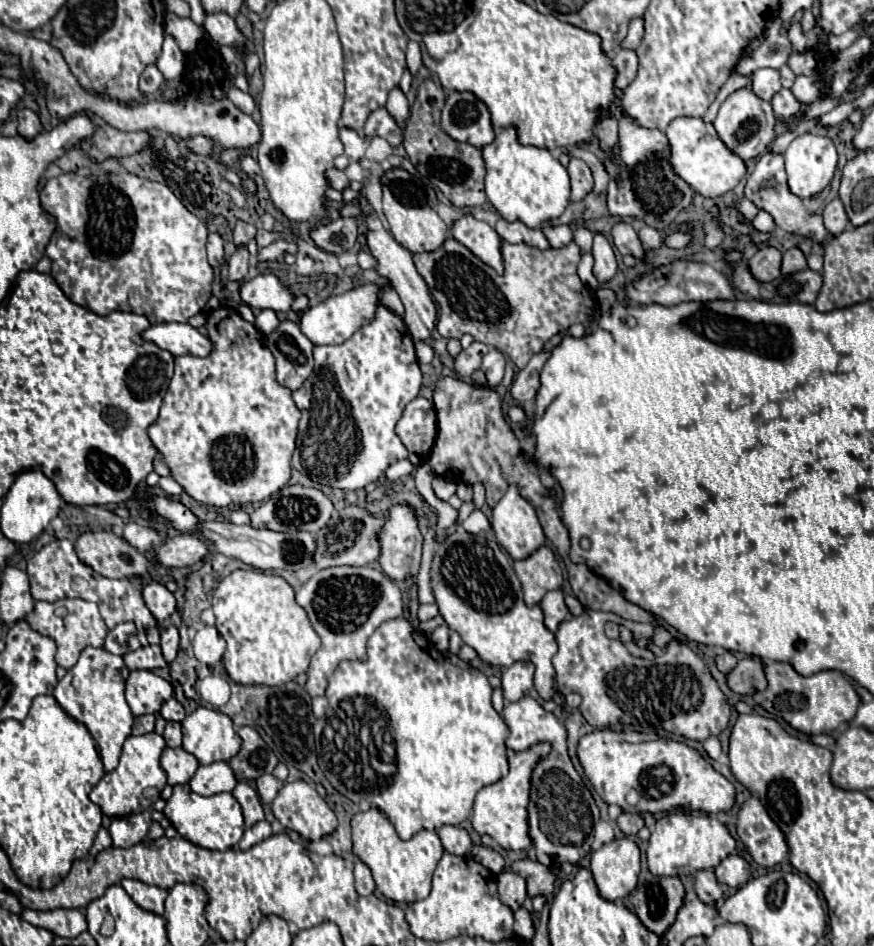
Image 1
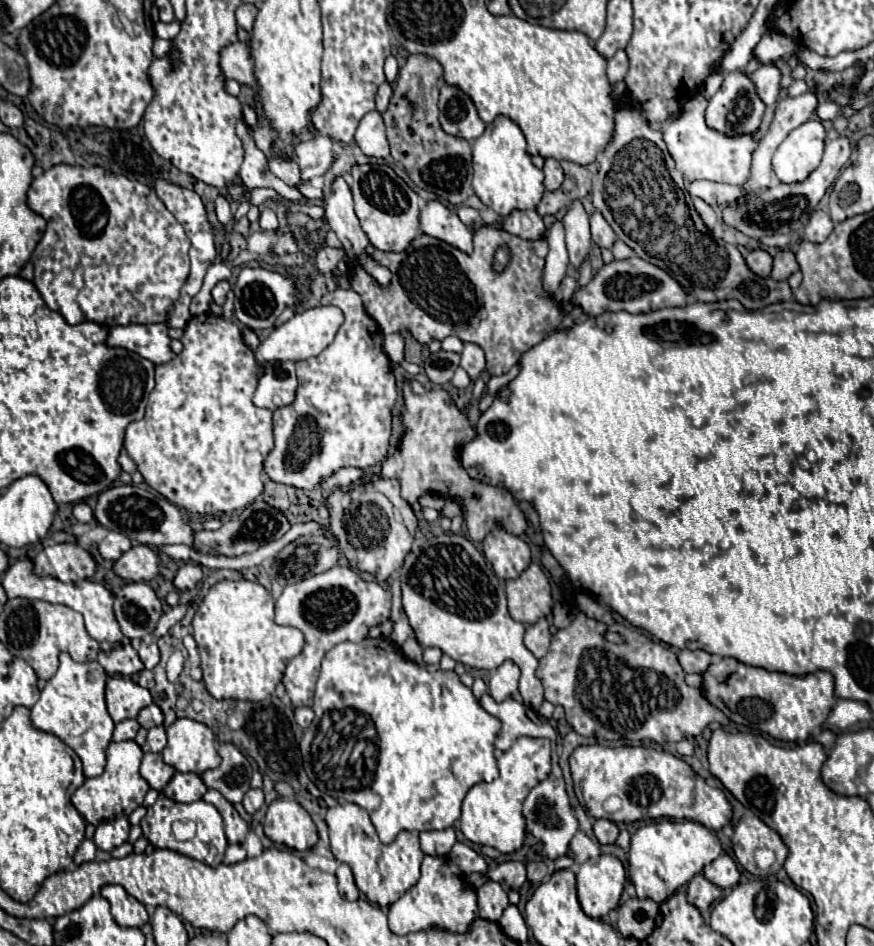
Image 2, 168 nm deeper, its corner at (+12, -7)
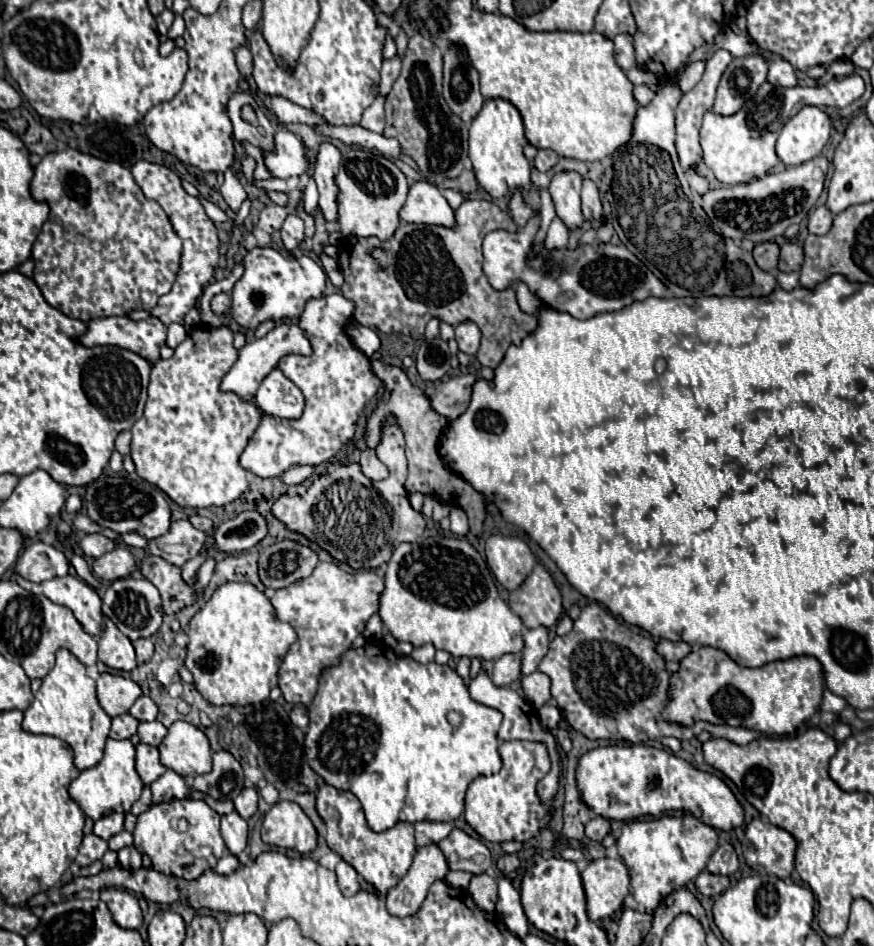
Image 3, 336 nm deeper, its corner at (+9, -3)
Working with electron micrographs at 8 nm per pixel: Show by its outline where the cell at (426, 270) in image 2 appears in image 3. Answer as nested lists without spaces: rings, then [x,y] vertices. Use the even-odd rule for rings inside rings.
[[[469,200],[455,210],[455,226],[427,226],[427,224],[401,224],[389,240],[377,240],[375,236],[359,238],[349,236],[339,244],[339,266],[345,278],[341,286],[343,296],[353,300],[353,318],[369,328],[381,332],[399,332],[411,338],[419,338],[425,332],[425,324],[431,318],[439,318],[451,326],[471,320],[483,332],[483,344],[479,346],[477,360],[483,366],[495,368],[505,350],[511,344],[519,344],[535,326],[537,316],[523,314],[515,300],[515,290],[493,290],[481,270],[483,252],[481,242],[485,232],[511,230],[515,222],[509,212],[503,212],[493,202]],[[373,248],[385,248],[393,252],[395,266],[377,270],[367,268],[369,252]]]

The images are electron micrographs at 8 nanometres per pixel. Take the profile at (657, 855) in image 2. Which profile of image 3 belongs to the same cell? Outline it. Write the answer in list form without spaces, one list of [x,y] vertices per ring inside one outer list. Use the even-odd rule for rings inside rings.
[[[671,813],[625,824],[617,836],[617,850],[631,874],[631,894],[637,900],[637,910],[653,914],[669,892],[685,886],[705,870],[709,856],[717,850],[717,832],[693,814]]]

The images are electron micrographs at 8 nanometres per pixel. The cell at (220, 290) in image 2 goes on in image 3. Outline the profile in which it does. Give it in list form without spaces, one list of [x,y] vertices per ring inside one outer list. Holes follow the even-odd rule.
[[[217,294],[217,296],[211,300],[211,310],[213,310],[213,314],[221,316],[221,314],[229,308],[229,304],[231,304],[231,298],[229,298],[227,294]]]

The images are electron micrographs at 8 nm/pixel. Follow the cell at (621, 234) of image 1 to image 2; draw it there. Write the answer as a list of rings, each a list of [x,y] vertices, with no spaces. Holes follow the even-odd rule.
[[[594,212],[590,216],[590,226],[592,226],[592,240],[596,242],[598,248],[612,248],[616,242],[616,234],[610,228],[610,224],[604,220],[604,216],[600,212]]]

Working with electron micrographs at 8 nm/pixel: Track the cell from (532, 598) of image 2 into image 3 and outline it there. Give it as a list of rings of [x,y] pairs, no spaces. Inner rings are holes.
[[[535,564],[527,580],[509,594],[509,608],[527,628],[553,628],[563,614],[561,594],[549,572]]]

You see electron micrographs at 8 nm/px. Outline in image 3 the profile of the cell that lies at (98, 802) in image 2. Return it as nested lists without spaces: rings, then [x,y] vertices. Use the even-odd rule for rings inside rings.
[[[111,738],[105,744],[105,754],[101,762],[93,768],[81,770],[79,776],[69,786],[71,798],[79,804],[85,816],[93,820],[99,820],[109,812],[123,812],[123,814],[129,812],[131,804],[139,800],[141,790],[143,782],[135,770],[135,746],[131,744],[131,740],[111,740]]]

